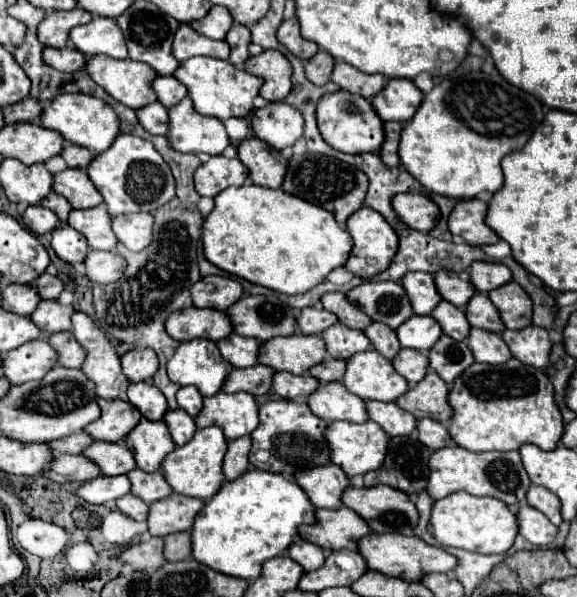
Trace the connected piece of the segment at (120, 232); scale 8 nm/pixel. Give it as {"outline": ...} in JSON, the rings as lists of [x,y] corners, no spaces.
{"outline":[[[132,213],[112,217],[112,229],[118,241],[130,251],[142,251],[150,245],[150,237],[154,231],[154,215],[152,213]]]}

